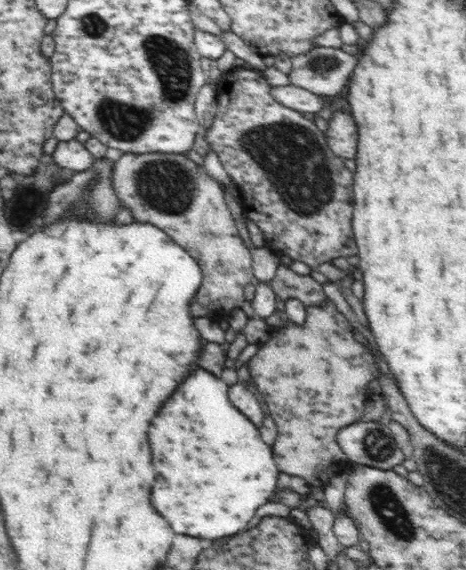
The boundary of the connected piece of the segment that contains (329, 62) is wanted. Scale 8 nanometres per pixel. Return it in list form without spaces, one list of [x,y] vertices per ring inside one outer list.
[[[315,46],[311,51],[293,56],[288,74],[294,86],[319,96],[341,93],[357,65],[357,57],[341,48]]]

